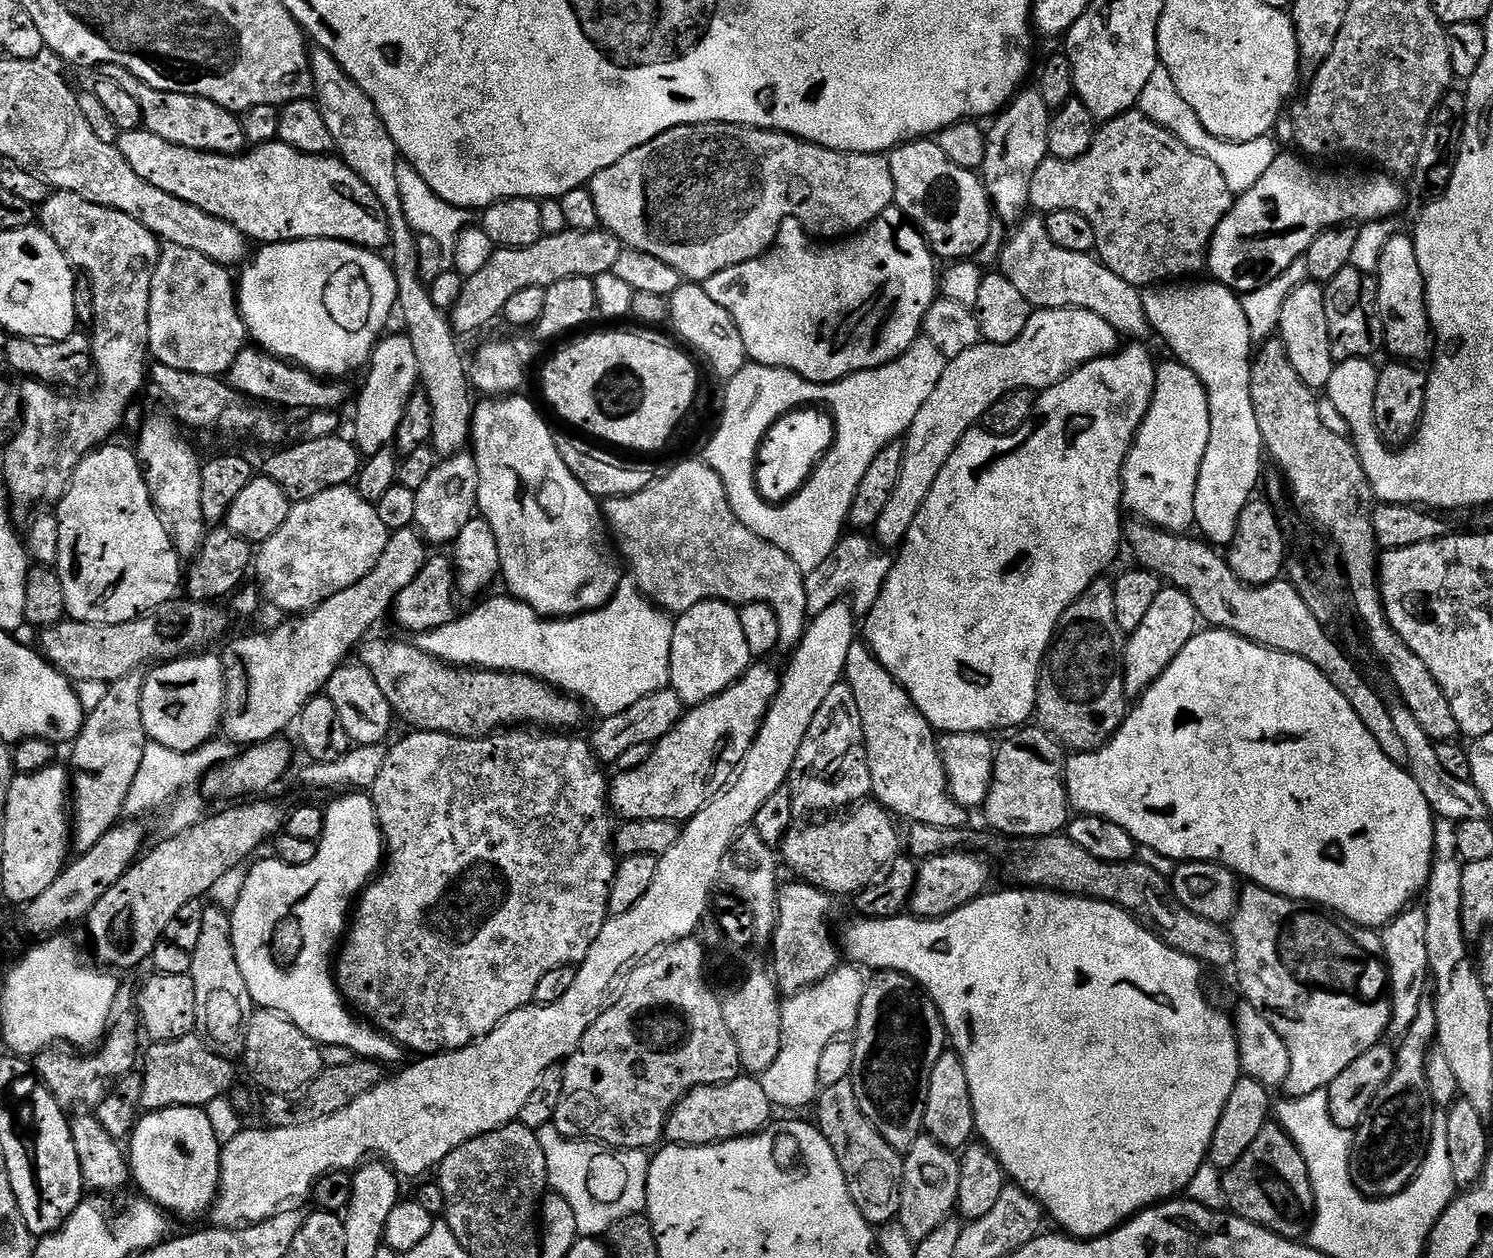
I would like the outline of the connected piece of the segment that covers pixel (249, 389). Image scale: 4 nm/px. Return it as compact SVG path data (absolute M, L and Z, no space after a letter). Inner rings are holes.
M245 346L230 369L230 383L237 392L256 402L285 404L288 408L308 408L307 410L340 410L348 392L343 383L328 378L313 376L311 372L256 346Z

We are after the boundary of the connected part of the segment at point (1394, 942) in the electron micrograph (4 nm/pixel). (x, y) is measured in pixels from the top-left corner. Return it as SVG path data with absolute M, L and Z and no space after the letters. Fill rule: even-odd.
M1422 908L1414 909L1405 909L1381 931L1385 964L1388 966L1389 1000L1392 1002L1392 1016L1387 1033L1396 1036L1395 1038L1402 1038L1413 1025L1426 998L1426 984L1429 985L1430 982L1426 916Z

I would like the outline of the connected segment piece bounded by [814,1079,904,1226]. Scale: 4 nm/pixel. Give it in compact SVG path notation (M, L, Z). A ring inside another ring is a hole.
M851 1079L823 1089L814 1105L814 1111L814 1123L826 1142L830 1142L842 1166L850 1198L854 1198L854 1206L858 1206L862 1218L866 1218L873 1226L893 1223L900 1214L904 1157L893 1150L890 1142L886 1142L882 1134L878 1134L870 1118L862 1114L862 1106L858 1106L858 1094L854 1094Z

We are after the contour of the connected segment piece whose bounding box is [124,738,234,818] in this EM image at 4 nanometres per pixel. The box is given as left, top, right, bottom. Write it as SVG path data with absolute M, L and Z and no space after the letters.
M213 738L193 752L170 750L161 744L149 742L146 754L142 754L142 767L134 777L134 786L130 786L130 794L126 794L125 813L129 817L140 818L136 816L144 816L155 808L166 807L179 792L184 792L195 784L197 787L213 768L231 760L233 755L233 745L223 738Z

